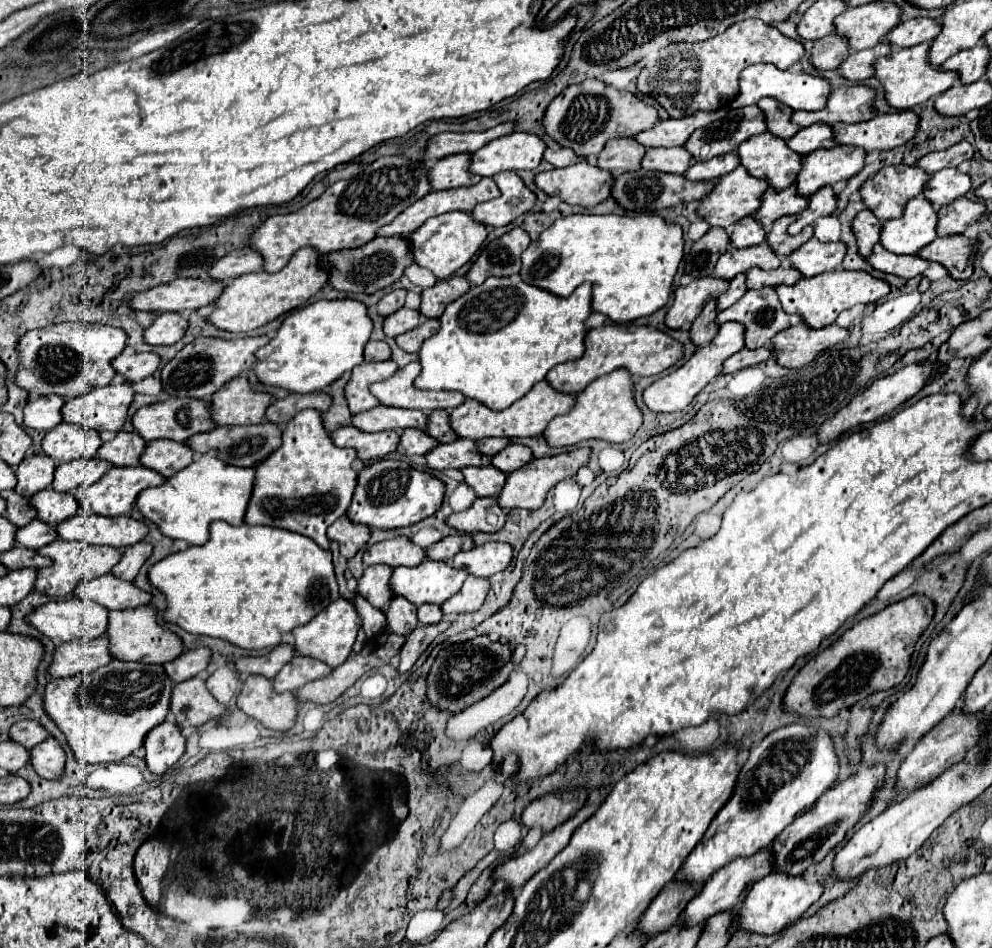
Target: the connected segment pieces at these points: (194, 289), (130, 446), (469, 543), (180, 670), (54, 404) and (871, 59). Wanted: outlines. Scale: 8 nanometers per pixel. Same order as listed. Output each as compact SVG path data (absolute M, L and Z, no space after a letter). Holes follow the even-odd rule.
M180 277L176 281L170 281L166 285L152 287L144 293L138 293L132 297L130 307L140 311L154 311L154 313L166 313L166 311L184 311L184 309L200 309L204 305L210 305L222 295L224 283L212 281L212 279L192 279L192 277Z
M120 431L112 441L104 443L98 451L98 457L104 461L110 461L112 465L126 467L126 465L138 465L140 455L146 449L146 441L136 431Z
M466 533L448 535L442 541L430 545L426 549L426 557L428 559L446 559L446 561L450 561L456 553L460 553L464 549L472 549L472 547L474 547L474 539L470 535L466 535Z
M198 647L198 649L182 653L174 661L166 663L164 669L174 683L180 683L180 681L196 677L200 671L204 671L210 663L210 657L212 657L212 651L208 647Z
M44 395L34 397L24 409L24 427L32 429L46 429L50 431L58 423L62 423L62 407L66 399L60 395ZM52 407L52 411L50 411Z
M882 41L872 49L864 49L864 51L856 51L852 55L848 55L848 59L840 65L838 71L840 71L840 75L844 75L850 81L864 81L874 75L876 59L890 55L892 51L894 51L894 45L890 45L888 41Z

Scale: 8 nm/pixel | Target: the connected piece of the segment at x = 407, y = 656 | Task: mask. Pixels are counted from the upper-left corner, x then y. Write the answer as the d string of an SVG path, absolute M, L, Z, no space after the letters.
M444 619L444 621L436 623L436 625L418 625L418 627L406 637L406 643L402 645L398 671L400 671L400 673L410 671L412 665L416 663L416 659L426 651L426 647L428 647L440 633L444 633L450 625L452 625L450 619Z

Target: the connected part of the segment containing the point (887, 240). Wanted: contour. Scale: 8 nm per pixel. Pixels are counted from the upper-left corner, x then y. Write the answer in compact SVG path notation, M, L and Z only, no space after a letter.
M914 197L900 219L884 221L880 243L898 255L914 255L936 239L938 211L926 197Z

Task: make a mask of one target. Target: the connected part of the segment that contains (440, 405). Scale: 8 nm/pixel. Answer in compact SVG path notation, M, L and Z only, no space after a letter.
M410 363L398 369L390 379L370 385L370 391L380 399L382 405L436 411L436 409L454 409L466 397L460 391L422 391L414 387L414 379L420 375L420 363Z

